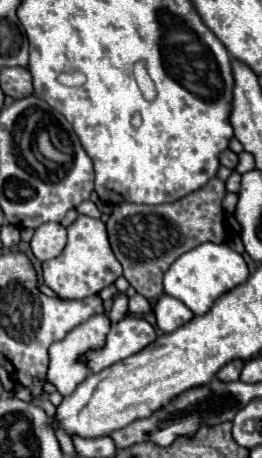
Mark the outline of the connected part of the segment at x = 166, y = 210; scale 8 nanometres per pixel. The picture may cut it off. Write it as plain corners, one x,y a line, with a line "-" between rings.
212,178
204,188
172,204
148,206
148,204
122,202
114,206
106,222
110,246
116,258
124,266
124,278
130,282
132,288
136,288
138,294
142,294
150,302
156,302
164,294
164,288
162,288
164,270
168,270
168,266
172,266
172,262
180,258
180,254
204,242
214,242
214,244
228,242
226,224
222,232
222,222
224,222
222,198
224,196
226,196
226,182
220,178

